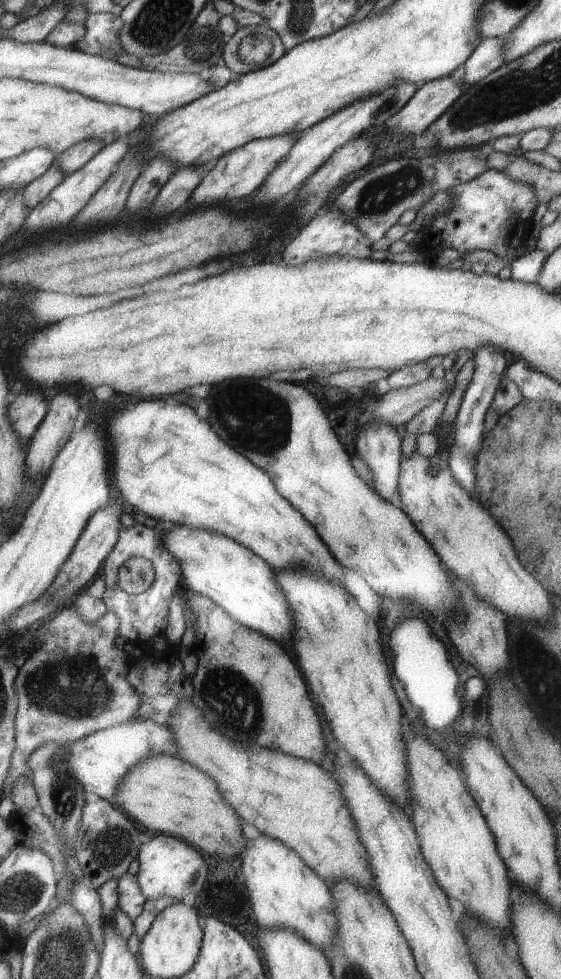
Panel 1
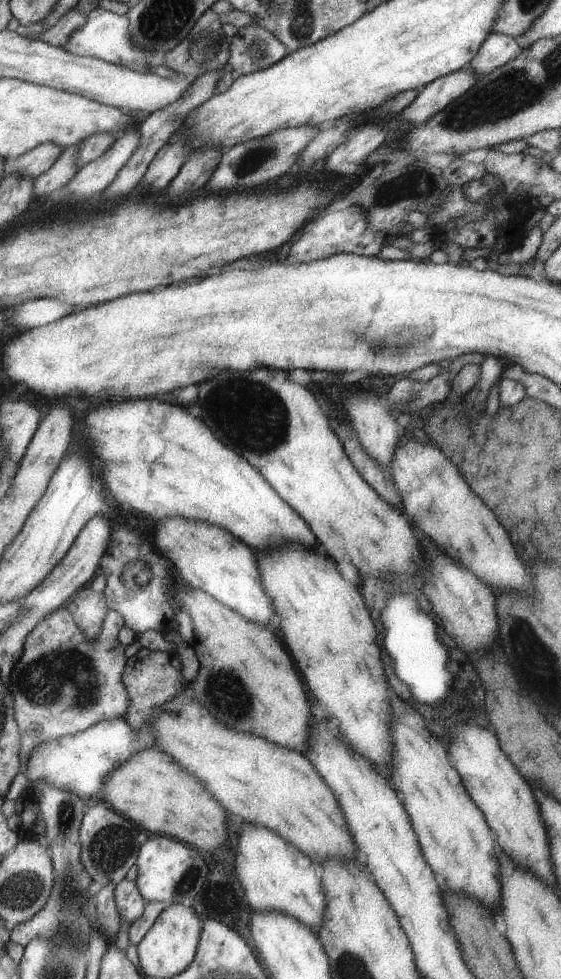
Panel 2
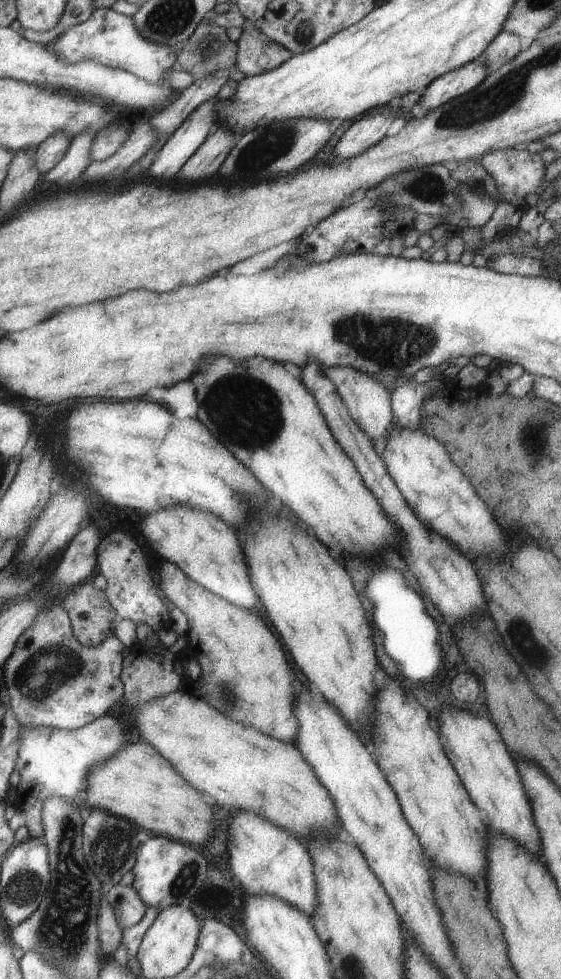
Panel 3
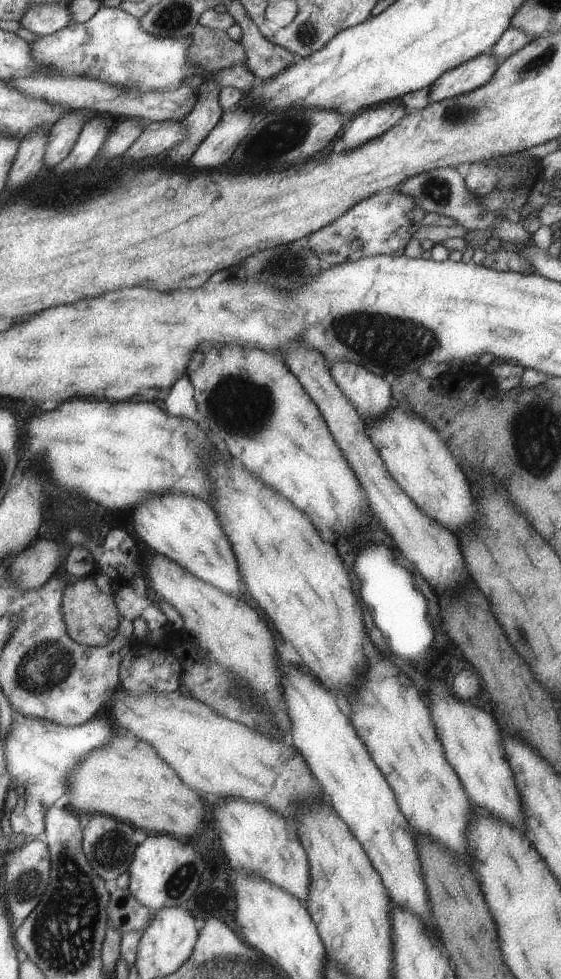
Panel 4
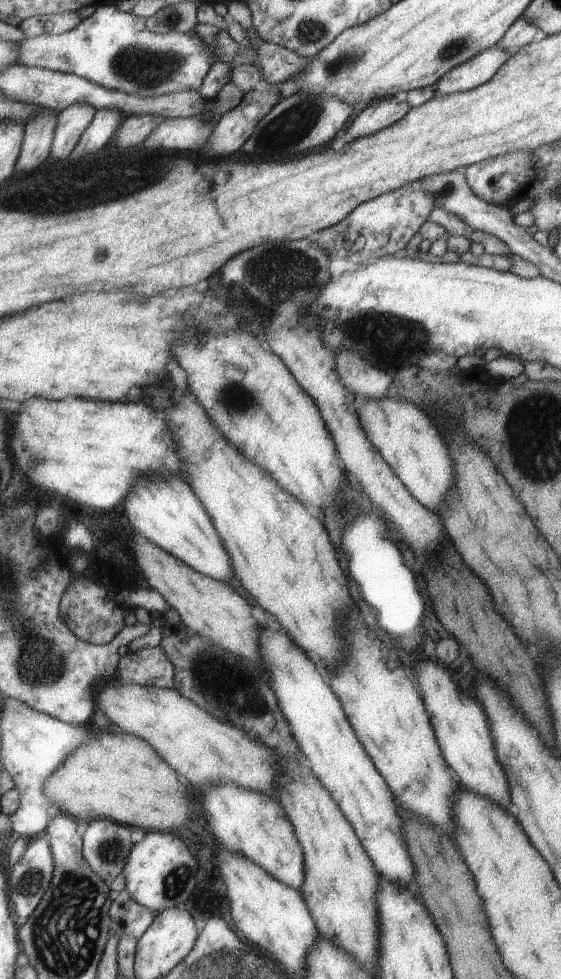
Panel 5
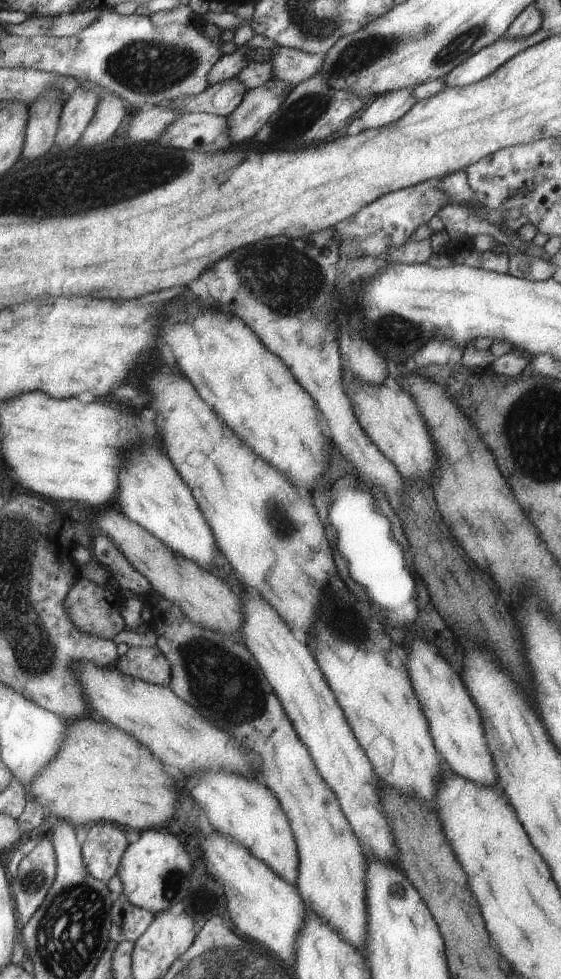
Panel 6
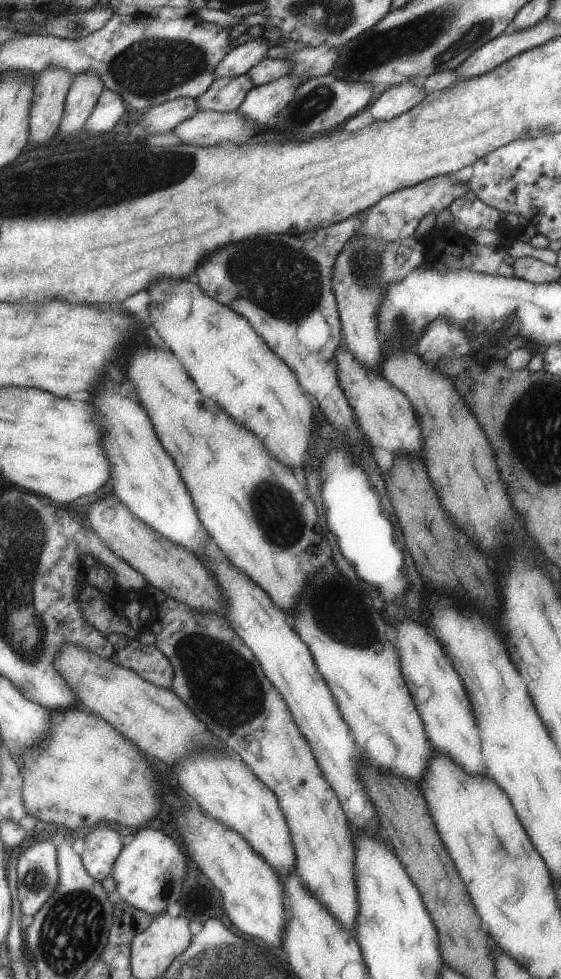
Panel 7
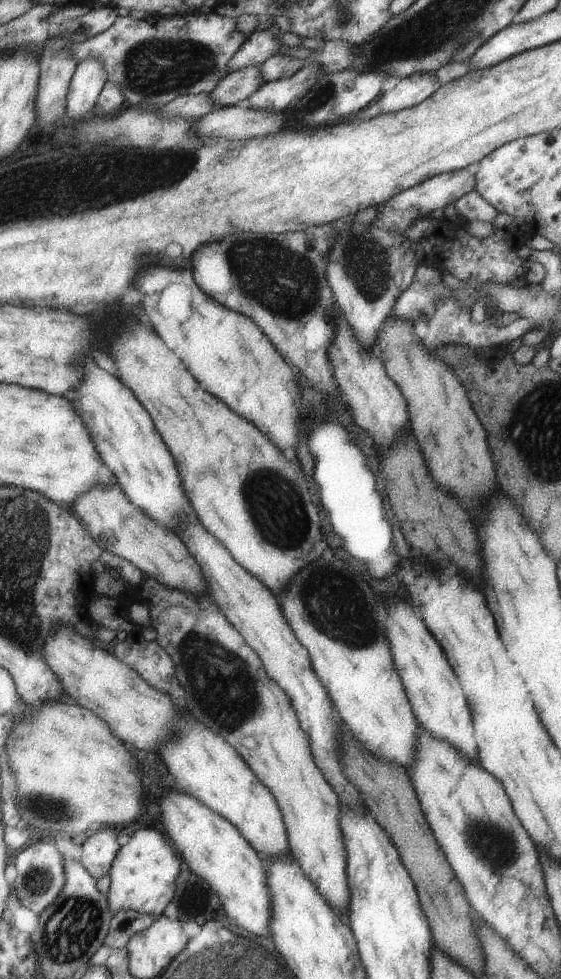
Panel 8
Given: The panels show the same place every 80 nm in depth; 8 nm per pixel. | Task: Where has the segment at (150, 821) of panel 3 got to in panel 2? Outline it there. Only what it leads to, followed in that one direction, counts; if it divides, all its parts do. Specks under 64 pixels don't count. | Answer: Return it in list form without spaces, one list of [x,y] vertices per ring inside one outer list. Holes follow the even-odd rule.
[[[145,747],[129,755],[123,763],[113,767],[104,780],[96,798],[103,800],[115,812],[123,815],[137,826],[142,826],[151,834],[163,835],[177,839],[190,847],[199,850],[215,850],[224,844],[226,835],[226,810],[204,789],[198,780],[185,769],[182,769],[167,753],[159,748]]]

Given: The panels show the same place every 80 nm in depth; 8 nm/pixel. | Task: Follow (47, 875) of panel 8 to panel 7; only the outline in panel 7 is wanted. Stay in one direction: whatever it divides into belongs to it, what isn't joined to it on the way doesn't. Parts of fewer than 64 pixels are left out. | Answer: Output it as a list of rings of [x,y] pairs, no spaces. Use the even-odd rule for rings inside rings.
[[[40,840],[25,849],[16,862],[17,900],[23,915],[33,915],[53,894],[59,881],[56,848]]]

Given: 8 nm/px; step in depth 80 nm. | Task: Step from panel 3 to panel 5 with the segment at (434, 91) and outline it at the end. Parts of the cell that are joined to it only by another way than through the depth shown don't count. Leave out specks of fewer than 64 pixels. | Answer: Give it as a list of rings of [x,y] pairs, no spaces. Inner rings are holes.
[[[495,44],[448,70],[435,83],[436,94],[463,92],[489,80],[490,76],[509,58],[507,50]]]

